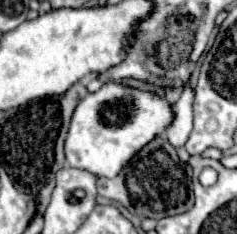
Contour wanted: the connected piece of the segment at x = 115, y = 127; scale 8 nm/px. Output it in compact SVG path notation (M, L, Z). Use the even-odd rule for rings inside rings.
M107 80L97 92L87 94L75 108L65 140L67 164L99 178L115 178L153 138L163 136L175 118L173 104L153 90L131 88Z

